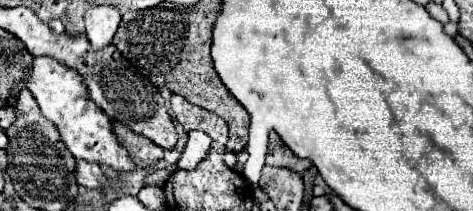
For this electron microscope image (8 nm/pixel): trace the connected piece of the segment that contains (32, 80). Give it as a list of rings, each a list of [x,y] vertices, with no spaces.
[[[38,56],[32,62],[30,76],[26,78],[26,88],[32,92],[42,114],[56,124],[62,136],[62,142],[66,144],[66,148],[72,152],[74,158],[96,162],[96,164],[106,164],[122,172],[134,170],[132,158],[128,156],[126,148],[120,146],[120,142],[116,140],[116,134],[112,130],[112,120],[100,106],[96,106],[90,100],[84,78],[78,72],[58,62],[56,58]]]

